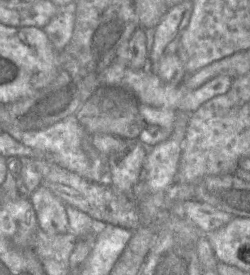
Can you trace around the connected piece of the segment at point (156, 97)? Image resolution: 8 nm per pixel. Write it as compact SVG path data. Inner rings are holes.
M114 62L98 75L99 86L120 88L133 94L139 103L187 114L193 113L208 100L228 92L232 82L233 79L229 76L221 75L192 90L184 87L183 84L173 85L162 81L149 67L142 70L133 70L128 66L121 66Z

